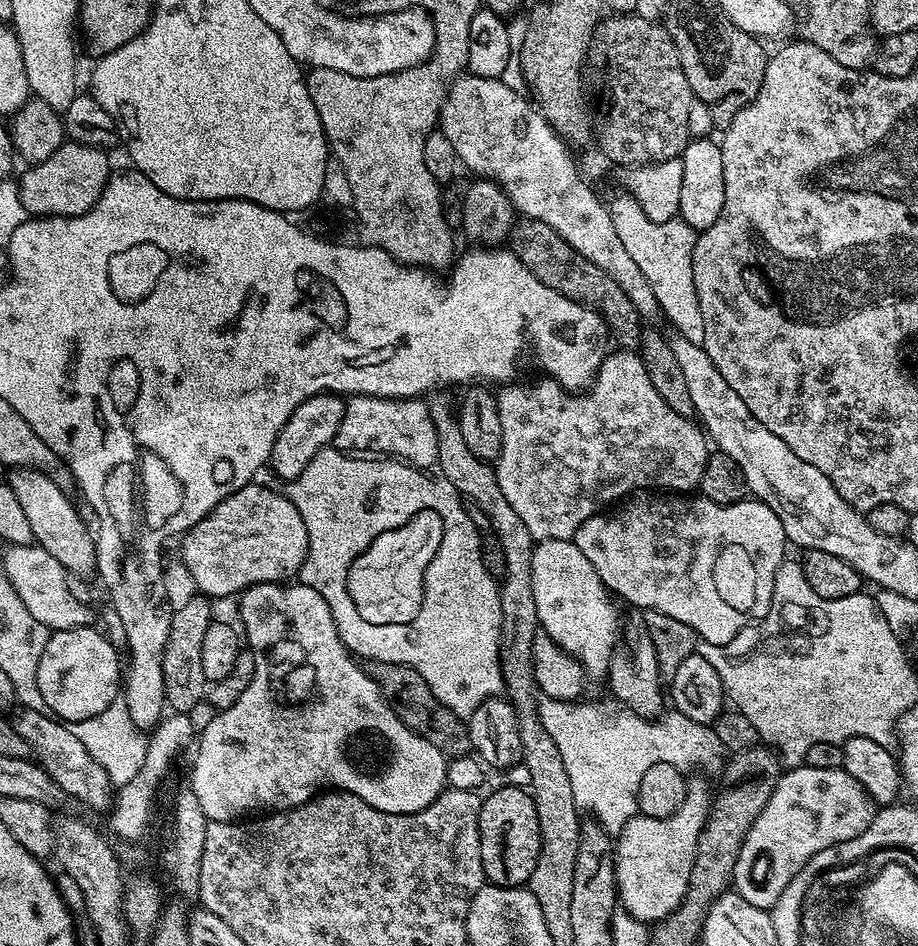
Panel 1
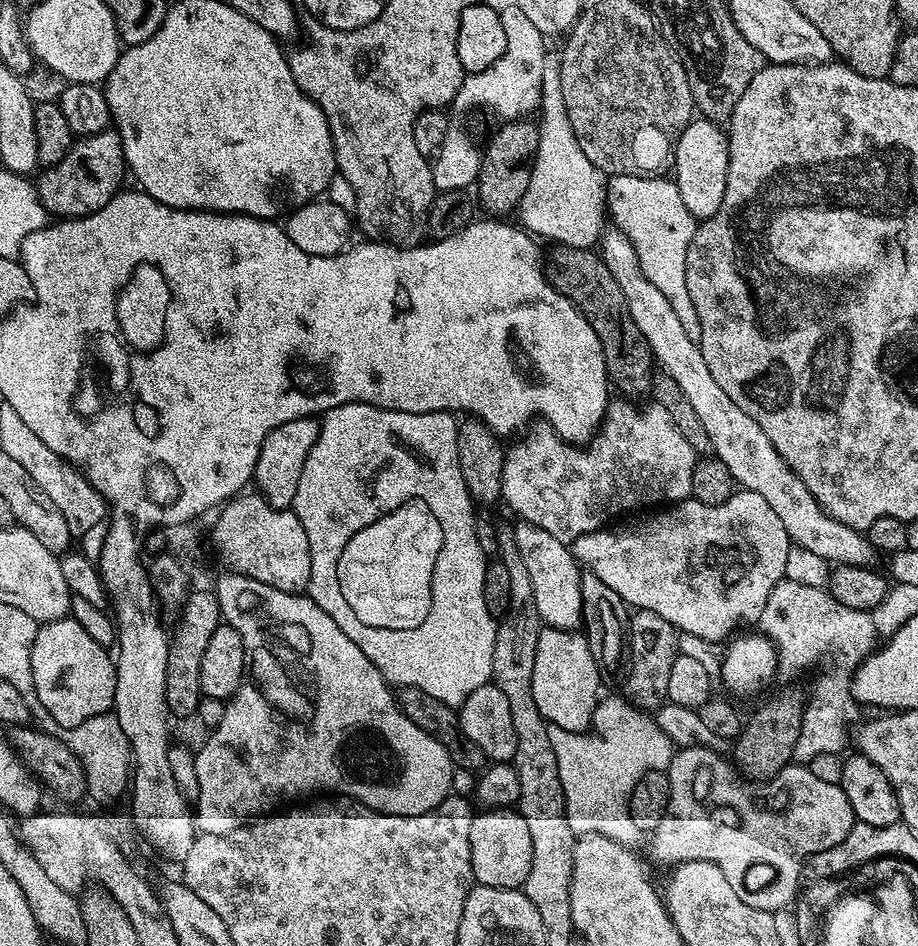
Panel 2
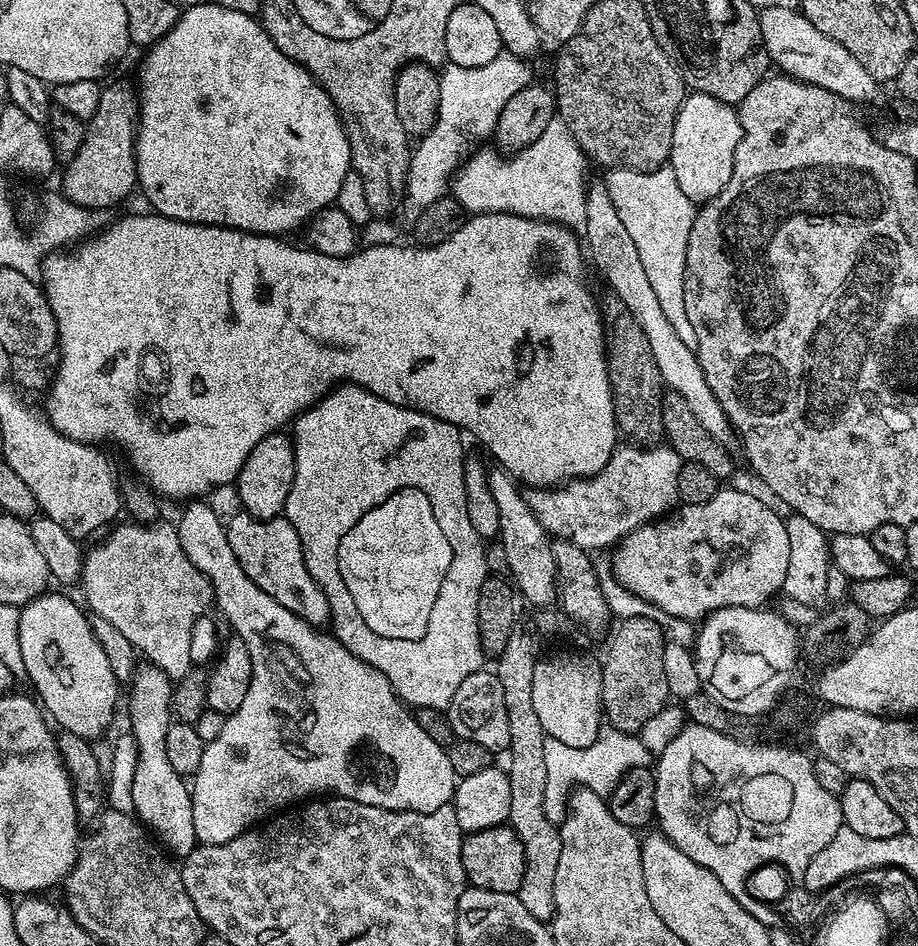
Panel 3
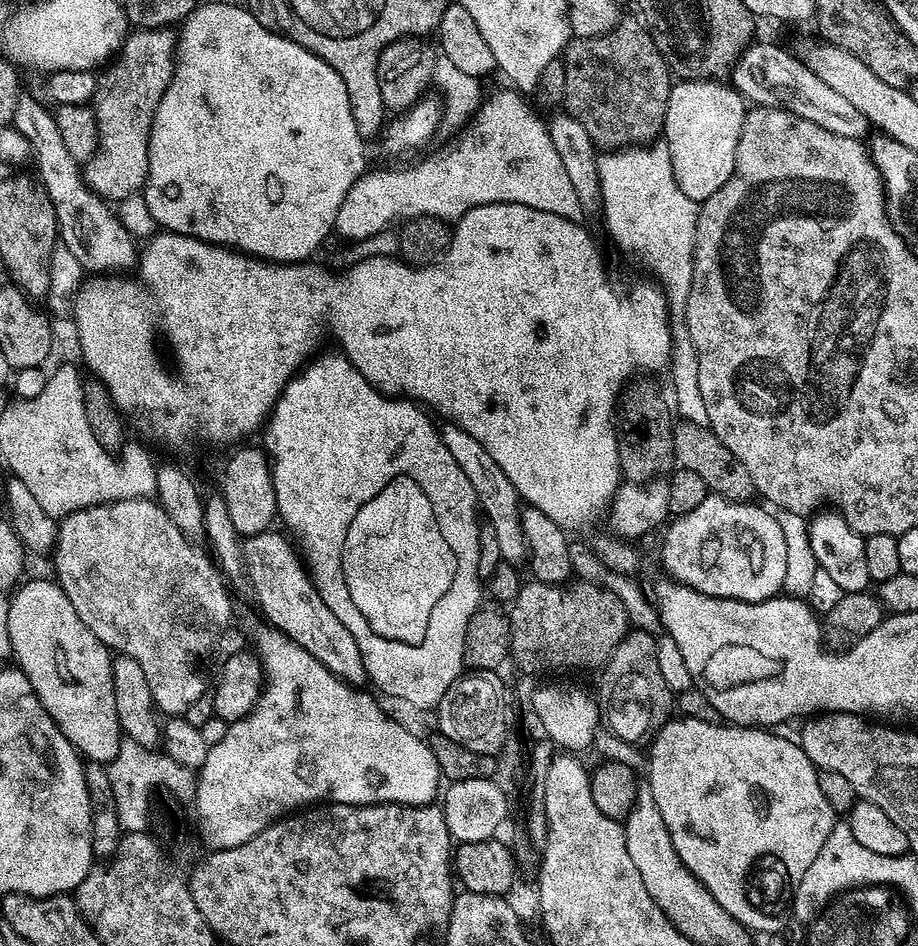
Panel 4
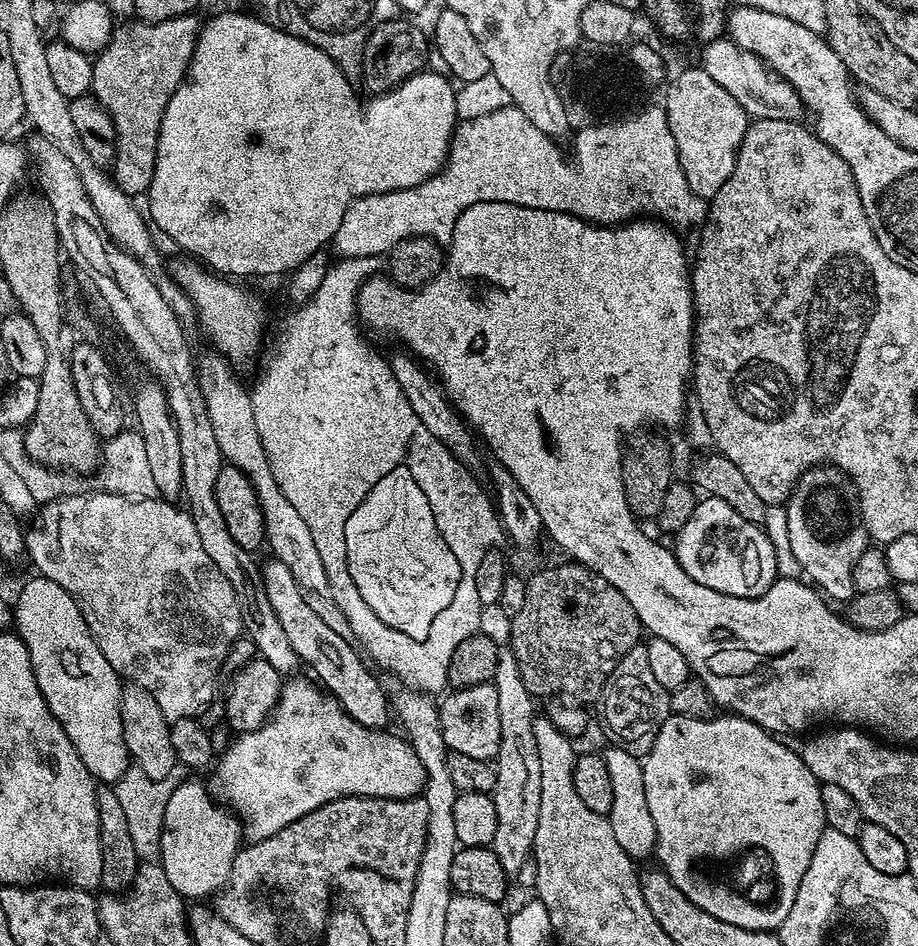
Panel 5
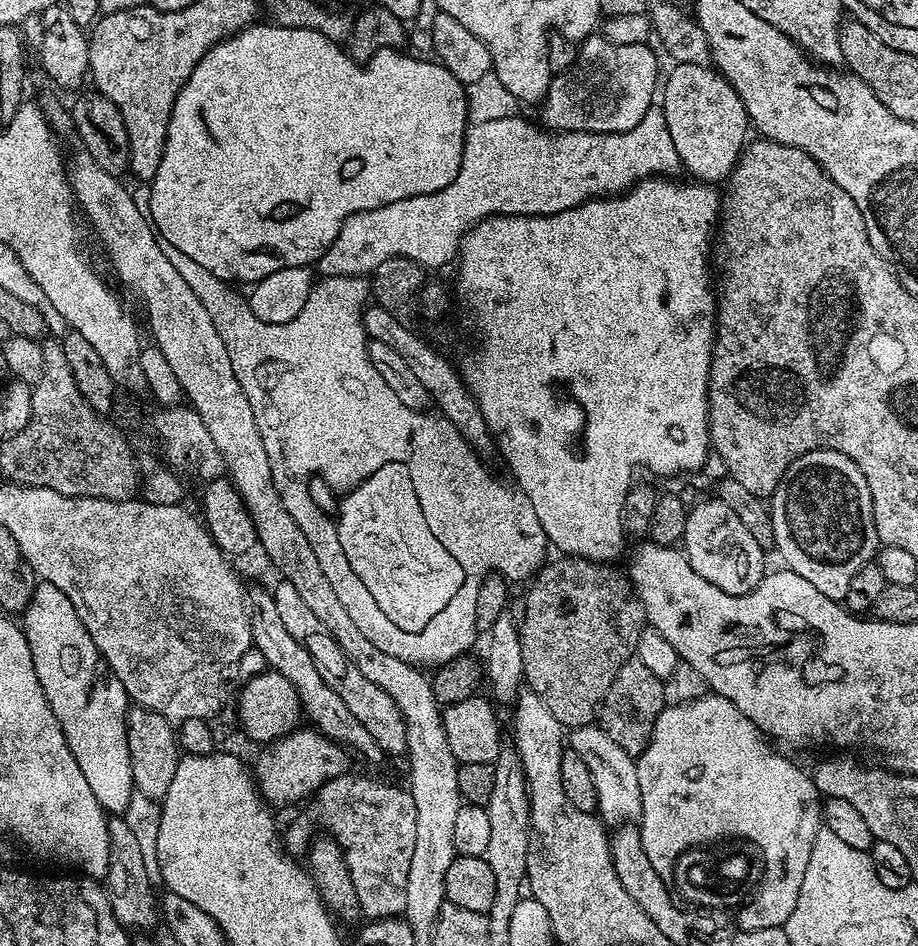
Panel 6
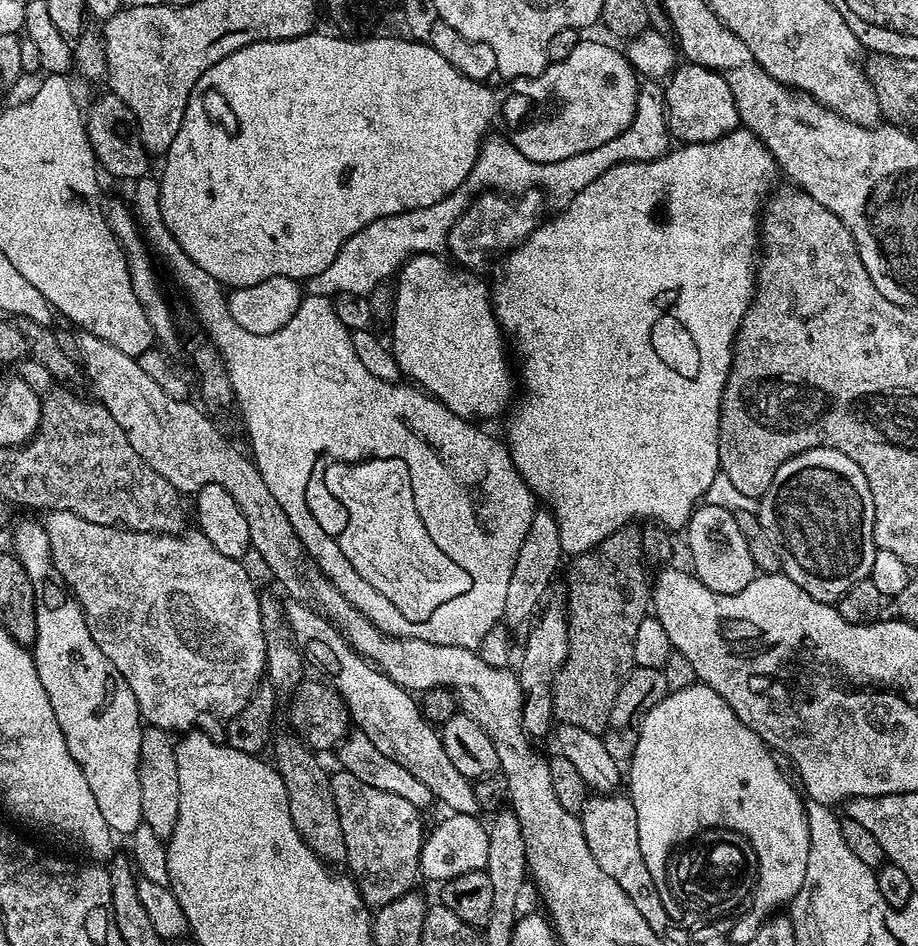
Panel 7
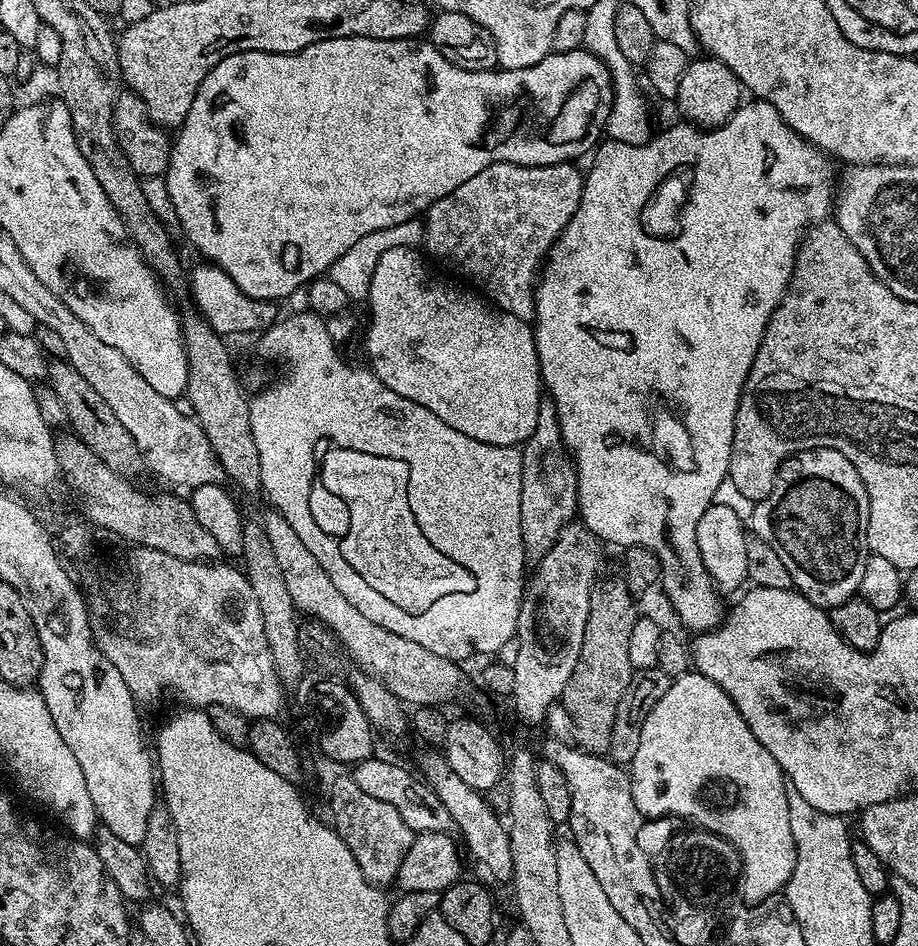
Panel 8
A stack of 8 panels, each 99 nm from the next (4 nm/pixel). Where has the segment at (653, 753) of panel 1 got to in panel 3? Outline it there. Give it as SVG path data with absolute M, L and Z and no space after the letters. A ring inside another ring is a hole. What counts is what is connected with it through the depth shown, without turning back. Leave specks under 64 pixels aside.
M606 726L601 729L594 744L588 748L570 748L556 738L545 735L546 751L546 795L543 805L552 824L561 825L567 816L567 802L574 787L584 787L606 796L629 770L647 767L652 760L649 750L637 735L620 732Z

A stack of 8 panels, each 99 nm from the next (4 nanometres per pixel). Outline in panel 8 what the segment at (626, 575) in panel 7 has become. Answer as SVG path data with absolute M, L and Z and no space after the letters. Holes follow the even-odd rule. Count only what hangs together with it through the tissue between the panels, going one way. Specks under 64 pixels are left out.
M623 579L600 580L593 583L588 593L589 617L586 618L586 630L582 638L582 650L578 654L578 666L574 666L574 674L570 674L570 682L566 682L562 703L574 733L575 747L593 756L604 756L610 746L610 730L614 726L614 714L618 710L618 698L626 694L626 686L630 682L633 668L630 666L630 630L638 618L634 605L634 597Z

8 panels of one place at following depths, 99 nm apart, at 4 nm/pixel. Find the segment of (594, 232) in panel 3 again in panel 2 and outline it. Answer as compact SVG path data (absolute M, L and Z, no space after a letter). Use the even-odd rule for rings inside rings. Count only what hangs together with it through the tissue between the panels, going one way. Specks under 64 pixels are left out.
M615 226L605 227L600 235L598 254L602 262L606 262L606 270L614 274L614 282L622 286L622 294L630 306L630 316L646 337L655 363L670 374L674 382L682 386L682 394L690 398L690 406L694 406L694 414L698 414L706 430L706 438L710 438L711 451L717 460L726 462L726 470L730 470L733 481L741 489L762 494L762 498L770 502L770 510L774 510L782 526L786 526L786 534L793 545L805 547L833 565L871 565L874 549L867 535L828 515L814 494L810 494L802 478L798 478L798 474L780 457L778 450L774 450L770 438L762 434L758 422L754 422L746 410L734 406L734 402L726 398L726 390L714 382L714 374L710 374L710 366L706 366L706 358L702 358L699 343L686 334L666 294L662 294L662 290L658 290L658 286L654 286L654 282L642 274L642 266L638 266L638 254L634 254L630 238L626 238L626 234Z

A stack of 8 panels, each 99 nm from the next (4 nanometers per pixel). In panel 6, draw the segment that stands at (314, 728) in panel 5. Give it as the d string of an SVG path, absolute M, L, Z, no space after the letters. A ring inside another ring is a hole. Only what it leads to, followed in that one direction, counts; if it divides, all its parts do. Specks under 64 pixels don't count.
M297 727L295 732L281 736L275 741L270 748L272 756L262 757L260 765L256 768L255 775L258 777L260 794L269 805L296 804L308 795L309 799L319 792L326 781L333 780L335 776L345 775L345 749L329 740L323 732L304 727Z

